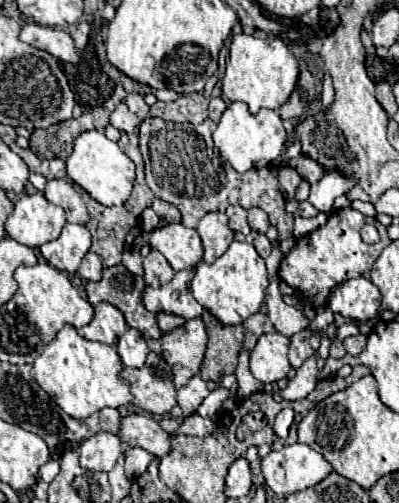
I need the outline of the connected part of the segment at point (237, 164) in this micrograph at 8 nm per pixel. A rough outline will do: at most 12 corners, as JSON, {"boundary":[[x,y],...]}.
{"boundary":[[230,102],[212,134],[236,172],[280,160],[282,118]]}

